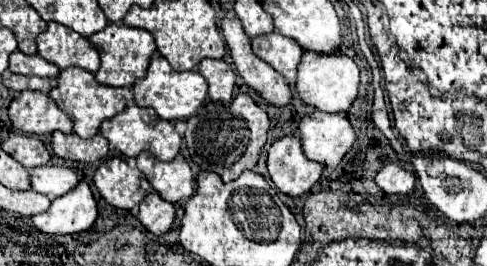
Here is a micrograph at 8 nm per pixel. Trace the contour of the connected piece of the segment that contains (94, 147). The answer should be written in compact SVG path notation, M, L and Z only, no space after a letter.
M52 133L52 151L56 157L82 161L82 163L96 163L108 155L108 141L98 135L92 139L82 139L76 133Z

